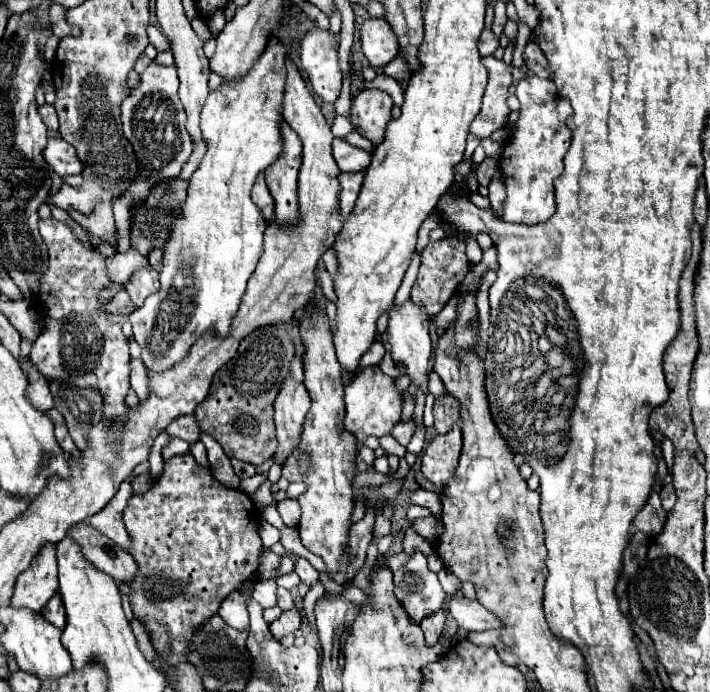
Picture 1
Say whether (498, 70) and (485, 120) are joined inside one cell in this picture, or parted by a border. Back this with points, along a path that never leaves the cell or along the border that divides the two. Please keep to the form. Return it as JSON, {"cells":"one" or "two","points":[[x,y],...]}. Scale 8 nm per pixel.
{"cells":"one","points":[[494,95]]}

